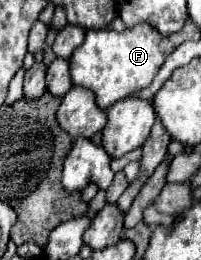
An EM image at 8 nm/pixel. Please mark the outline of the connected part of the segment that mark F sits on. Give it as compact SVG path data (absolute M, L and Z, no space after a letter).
M138 24L126 32L116 30L90 30L84 42L70 56L70 78L74 86L82 86L94 92L98 108L106 110L110 104L132 96L152 84L158 68L164 62L160 52L162 36L148 24Z

